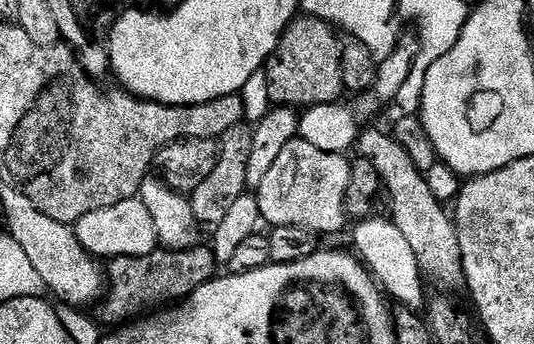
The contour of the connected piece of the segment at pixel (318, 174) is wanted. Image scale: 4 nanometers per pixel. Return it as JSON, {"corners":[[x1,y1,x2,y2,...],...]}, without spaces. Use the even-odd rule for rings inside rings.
{"corners":[[297,136,293,142,283,148,283,152,276,157,275,164,268,169,267,176,255,189,255,197,259,204,259,212,262,219,270,227,298,226,315,231,318,236,325,234,337,234,347,223,345,212,345,197,347,196,347,184,351,180,351,162,345,154,332,154,315,148,315,144,307,144]]}

